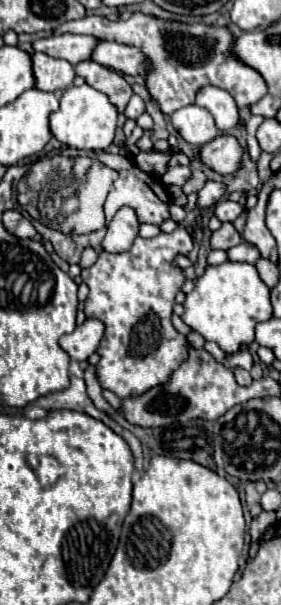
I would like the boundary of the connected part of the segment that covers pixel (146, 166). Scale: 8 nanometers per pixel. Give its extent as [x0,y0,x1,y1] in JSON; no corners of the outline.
[135,152,171,176]

